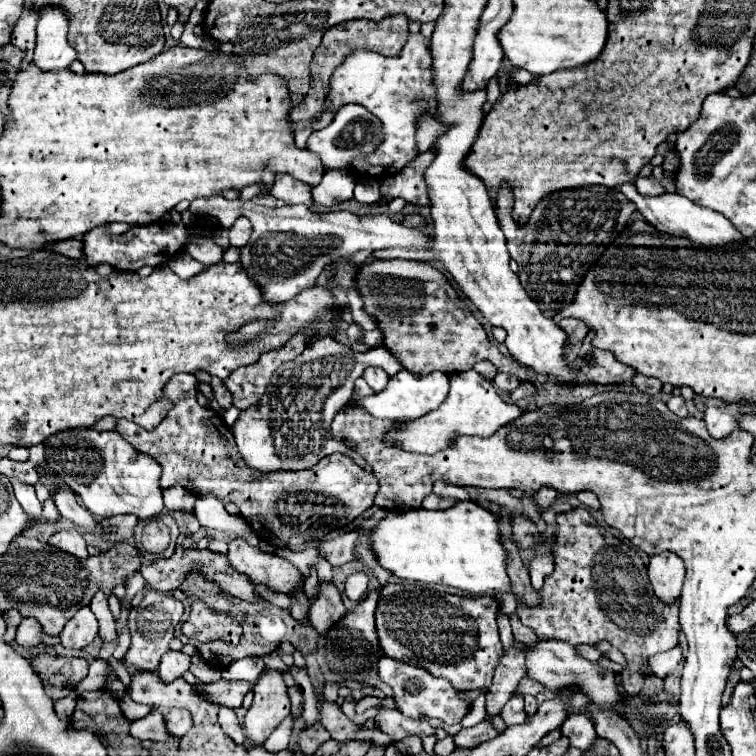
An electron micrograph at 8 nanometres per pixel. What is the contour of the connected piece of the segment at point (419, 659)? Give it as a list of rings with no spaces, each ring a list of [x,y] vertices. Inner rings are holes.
[[[401,582],[401,584],[385,584],[379,592],[379,604],[377,604],[377,612],[375,612],[375,628],[377,628],[377,636],[379,636],[379,646],[383,648],[383,656],[389,658],[397,658],[403,660],[407,664],[413,666],[421,666],[425,670],[429,670],[433,676],[437,678],[447,678],[457,690],[477,690],[477,688],[489,688],[491,680],[493,680],[493,672],[495,666],[499,662],[499,658],[503,656],[503,644],[499,640],[499,630],[497,630],[497,614],[499,614],[499,602],[493,596],[465,596],[465,594],[451,594],[451,592],[443,592],[443,590],[435,590],[433,586],[423,586],[423,584],[415,584],[415,582]]]

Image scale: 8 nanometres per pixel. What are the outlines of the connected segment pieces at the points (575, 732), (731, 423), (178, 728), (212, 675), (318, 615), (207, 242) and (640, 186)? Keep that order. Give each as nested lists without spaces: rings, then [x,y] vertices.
[[[571,714],[561,726],[561,734],[567,736],[571,746],[579,750],[587,750],[597,738],[593,722],[583,714]]]
[[[707,400],[705,410],[705,424],[713,438],[725,438],[737,428],[737,416],[739,416],[739,404],[723,404],[721,400]]]
[[[175,708],[165,714],[165,724],[167,724],[167,732],[171,732],[171,736],[181,738],[193,726],[193,720],[191,720],[189,712]]]
[[[198,655],[191,657],[190,672],[201,682],[215,682],[221,678],[220,670],[213,668],[203,658]]]
[[[323,584],[319,588],[319,596],[311,600],[311,610],[309,610],[309,622],[315,626],[315,630],[325,636],[327,628],[335,624],[335,620],[341,620],[347,614],[339,590],[333,584]]]
[[[201,236],[201,246],[197,244],[189,244],[185,248],[185,252],[195,258],[197,262],[205,264],[205,266],[213,266],[213,264],[219,264],[223,260],[223,254],[225,254],[225,248],[217,246],[217,242],[211,238],[211,236]]]
[[[649,176],[649,178],[637,178],[635,180],[635,188],[637,188],[637,192],[641,196],[659,196],[659,194],[665,194],[665,188],[653,176]]]

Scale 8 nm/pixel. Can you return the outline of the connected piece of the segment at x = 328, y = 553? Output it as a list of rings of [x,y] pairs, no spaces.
[[[351,530],[351,532],[345,532],[345,534],[339,534],[337,538],[331,538],[331,540],[325,540],[317,546],[319,554],[323,558],[327,558],[327,562],[337,568],[337,566],[343,566],[351,560],[355,560],[353,556],[353,546],[355,546],[355,540],[359,538],[357,530]]]

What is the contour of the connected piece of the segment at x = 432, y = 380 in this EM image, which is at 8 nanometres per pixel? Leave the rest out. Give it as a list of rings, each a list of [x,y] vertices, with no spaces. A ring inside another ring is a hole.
[[[401,370],[397,376],[393,376],[387,384],[387,388],[373,396],[353,396],[351,402],[359,408],[367,410],[375,418],[389,418],[389,420],[413,420],[419,418],[435,408],[441,406],[441,402],[449,394],[449,378],[443,372],[431,372],[425,376],[411,374],[409,370]]]

